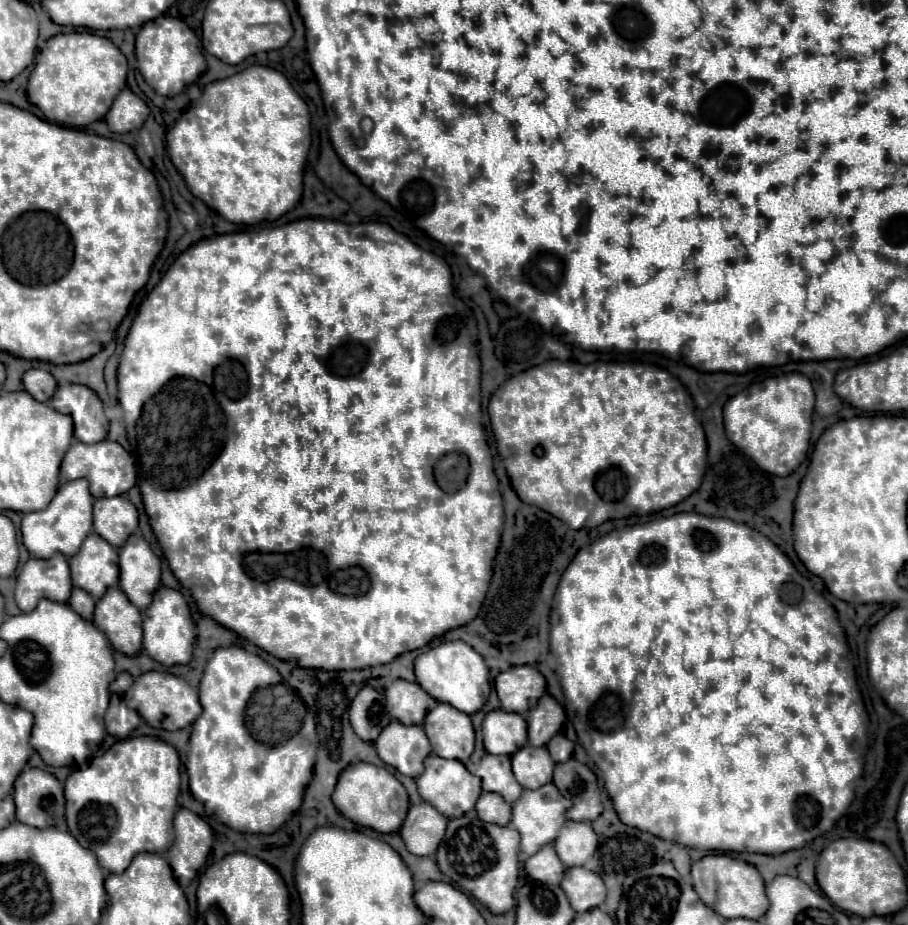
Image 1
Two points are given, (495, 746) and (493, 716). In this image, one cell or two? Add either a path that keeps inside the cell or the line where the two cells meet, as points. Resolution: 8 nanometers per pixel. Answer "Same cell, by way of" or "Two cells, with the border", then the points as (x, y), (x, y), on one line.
Same cell, by way of (492, 731)

